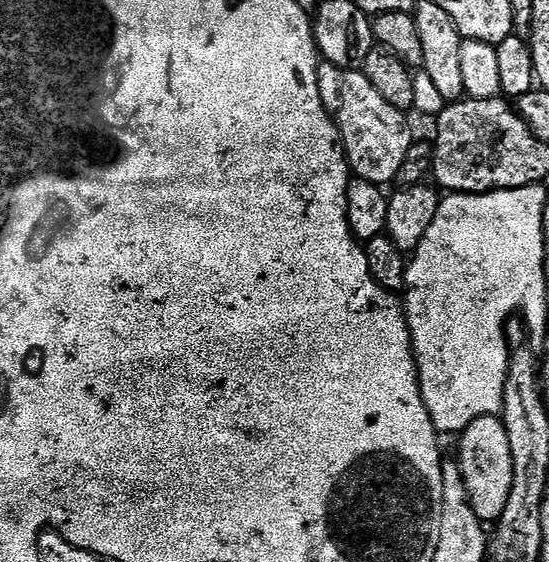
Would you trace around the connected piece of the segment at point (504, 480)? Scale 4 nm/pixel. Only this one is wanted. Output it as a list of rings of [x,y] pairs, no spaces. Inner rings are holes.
[[[478,419],[472,421],[459,434],[461,442],[457,445],[457,469],[461,472],[461,481],[465,484],[465,493],[469,496],[469,505],[473,513],[481,521],[496,522],[505,509],[505,501],[509,498],[509,488],[513,485],[512,472],[507,468],[507,446],[502,422],[497,419]]]

